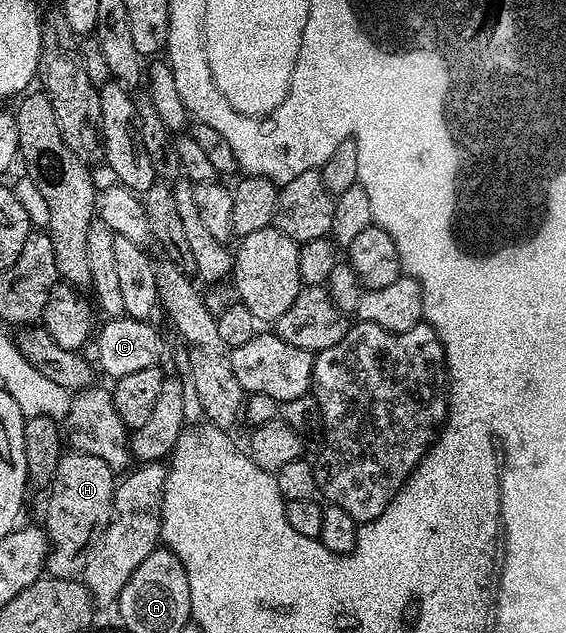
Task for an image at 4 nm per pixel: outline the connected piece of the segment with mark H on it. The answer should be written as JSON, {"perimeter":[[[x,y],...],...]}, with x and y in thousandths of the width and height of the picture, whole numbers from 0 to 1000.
{"perimeter":[[[120,711],[90,755],[83,788],[83,894],[81,907],[94,915],[129,915],[147,907],[154,882],[180,852],[203,810],[205,746],[157,716]]]}

